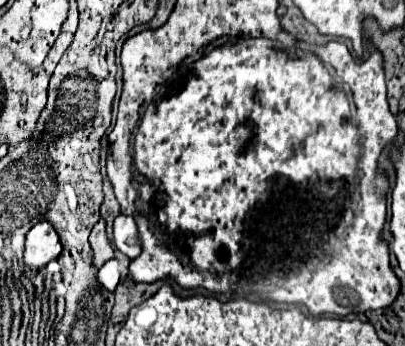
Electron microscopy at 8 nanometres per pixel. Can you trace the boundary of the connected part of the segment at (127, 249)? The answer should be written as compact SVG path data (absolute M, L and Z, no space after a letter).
M119 215L113 225L113 241L121 253L125 253L129 259L135 259L141 253L141 239L135 219Z

